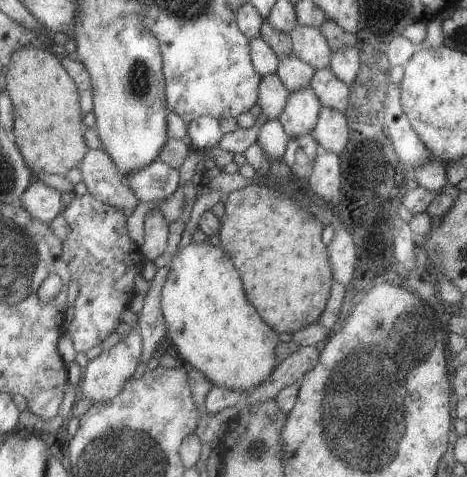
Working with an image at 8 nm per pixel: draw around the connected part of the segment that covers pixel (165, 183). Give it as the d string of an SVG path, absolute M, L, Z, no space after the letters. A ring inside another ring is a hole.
M158 158L149 165L127 175L125 182L138 201L167 201L179 187L177 169L169 167Z

